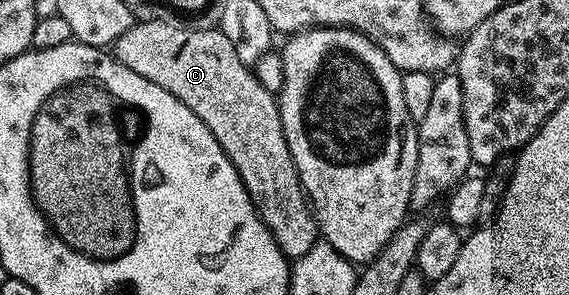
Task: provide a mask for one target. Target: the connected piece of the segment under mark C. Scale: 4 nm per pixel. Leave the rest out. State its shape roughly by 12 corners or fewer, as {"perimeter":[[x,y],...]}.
{"perimeter":[[134,22],[117,60],[211,130],[281,253],[319,242],[278,97],[220,27]]}

